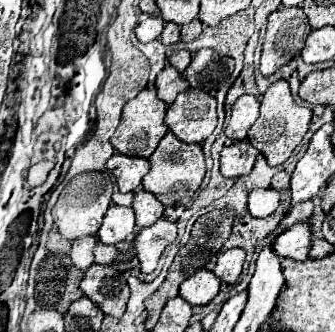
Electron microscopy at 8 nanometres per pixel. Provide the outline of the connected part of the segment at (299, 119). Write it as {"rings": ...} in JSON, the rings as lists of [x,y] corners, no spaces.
{"rings":[[[281,79],[281,81],[275,81],[265,91],[265,95],[261,99],[259,119],[249,129],[247,139],[257,151],[263,153],[269,167],[279,167],[289,159],[293,149],[303,141],[303,137],[305,137],[305,133],[309,129],[309,121],[311,121],[311,109],[295,103],[291,93],[289,93],[289,83]]]}

